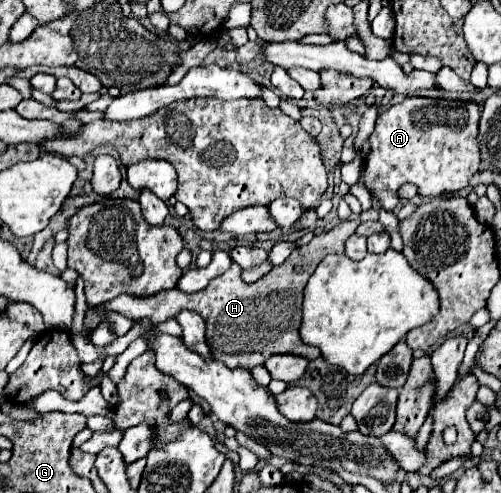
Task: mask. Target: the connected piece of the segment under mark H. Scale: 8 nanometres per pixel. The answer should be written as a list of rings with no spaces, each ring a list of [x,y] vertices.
[[[374,207],[361,212],[358,217],[342,221],[334,229],[324,231],[310,243],[294,249],[292,255],[282,265],[272,267],[268,275],[264,275],[260,281],[252,285],[246,285],[240,279],[240,267],[232,263],[228,271],[214,277],[204,289],[196,293],[182,293],[180,289],[172,289],[162,291],[160,295],[152,295],[152,299],[132,299],[130,295],[120,295],[104,303],[104,307],[112,307],[112,311],[120,311],[122,315],[128,315],[132,319],[146,317],[154,325],[164,323],[166,319],[178,315],[182,309],[192,309],[206,323],[206,343],[210,347],[212,357],[222,361],[230,369],[234,367],[252,369],[256,365],[262,365],[264,359],[276,353],[296,353],[312,361],[320,357],[320,351],[316,351],[316,347],[300,343],[298,335],[302,315],[302,289],[306,287],[306,281],[310,279],[318,263],[324,259],[324,255],[328,253],[344,255],[346,239],[356,231],[360,223],[366,221],[378,221],[378,211]]]

